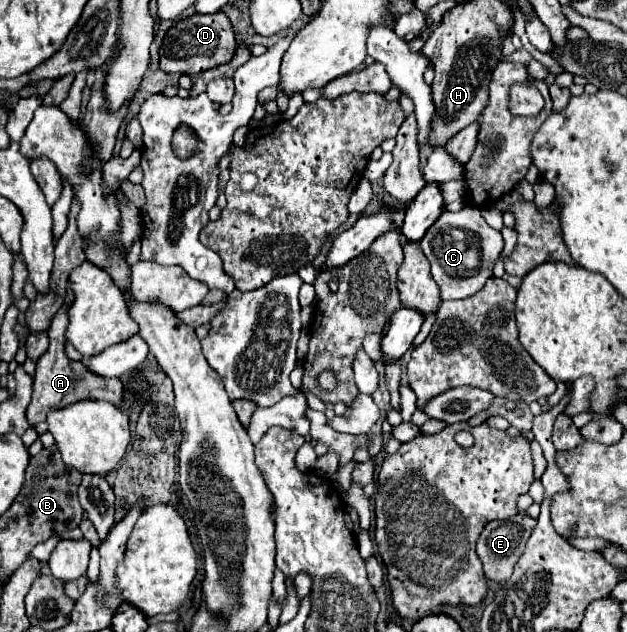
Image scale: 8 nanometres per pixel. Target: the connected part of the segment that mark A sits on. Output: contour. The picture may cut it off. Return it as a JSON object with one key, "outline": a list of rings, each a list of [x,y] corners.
{"outline":[[[68,291],[66,305],[54,315],[54,319],[50,323],[50,329],[48,329],[48,339],[50,339],[48,351],[36,363],[32,401],[30,401],[28,409],[26,409],[26,419],[28,419],[30,425],[38,425],[38,423],[46,421],[48,411],[62,409],[62,407],[72,405],[72,403],[82,401],[82,399],[104,399],[104,401],[114,403],[114,405],[120,405],[120,401],[122,401],[122,383],[120,383],[120,379],[116,379],[116,377],[112,377],[112,379],[98,377],[98,375],[86,371],[86,367],[80,361],[70,361],[66,357],[66,353],[64,353],[64,345],[66,345],[64,331],[66,331],[66,325],[68,325],[66,311],[68,311],[70,299],[72,299],[72,295]]]}

